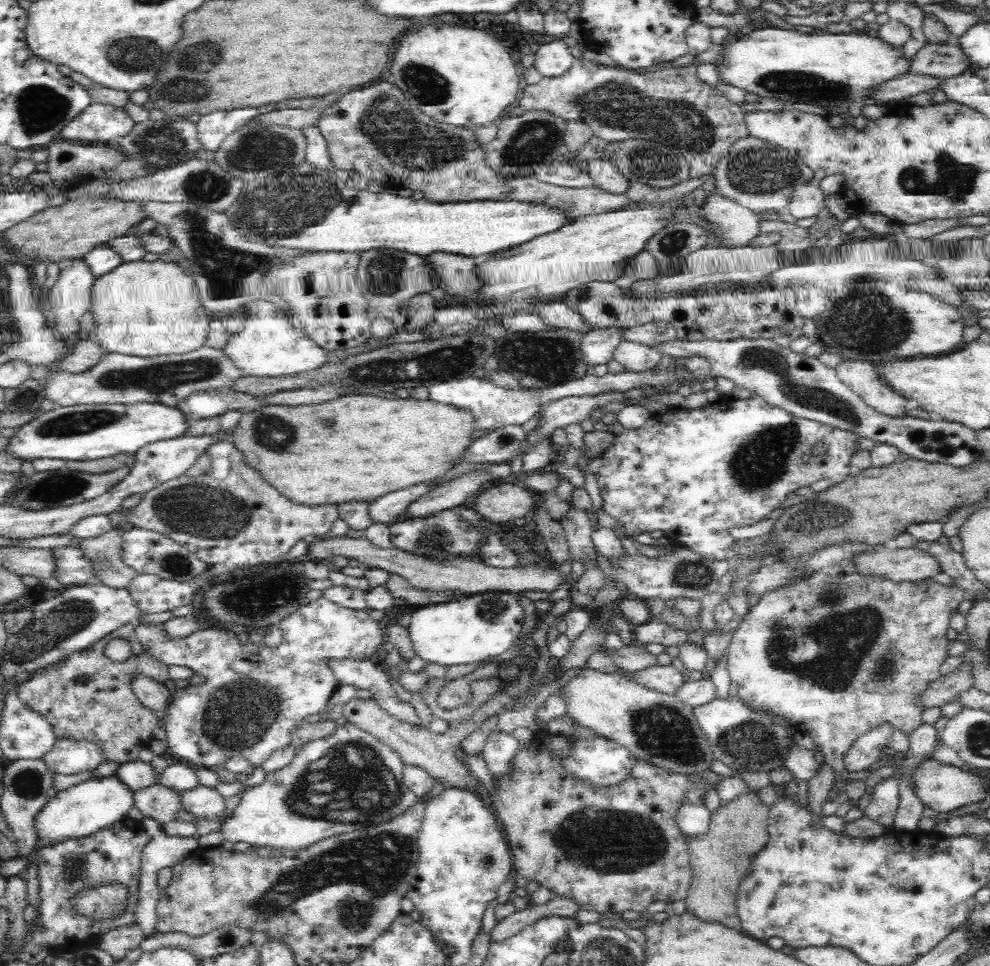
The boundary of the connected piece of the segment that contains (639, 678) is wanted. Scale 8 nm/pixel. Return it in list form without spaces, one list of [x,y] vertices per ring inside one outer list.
[[[672,665],[650,666],[638,672],[629,673],[627,678],[634,683],[648,688],[648,690],[659,691],[661,694],[674,695],[676,690],[684,684],[682,673],[678,672]]]

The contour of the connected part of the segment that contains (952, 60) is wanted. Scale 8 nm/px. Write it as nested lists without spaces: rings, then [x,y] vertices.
[[[928,42],[912,55],[909,72],[930,78],[947,79],[958,76],[968,67],[969,60],[959,46],[950,47],[946,43]]]

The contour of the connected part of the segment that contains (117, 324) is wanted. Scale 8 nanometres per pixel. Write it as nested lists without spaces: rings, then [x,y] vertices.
[[[162,259],[122,261],[95,278],[90,297],[94,339],[104,354],[186,354],[205,345],[211,320],[196,295],[194,278],[186,276],[183,265]]]

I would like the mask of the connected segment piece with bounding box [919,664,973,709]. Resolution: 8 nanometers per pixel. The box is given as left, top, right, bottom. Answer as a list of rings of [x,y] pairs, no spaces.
[[[962,664],[958,673],[941,676],[938,680],[932,682],[919,697],[919,702],[923,704],[924,709],[942,707],[946,702],[954,700],[960,692],[964,692],[971,687],[973,685],[970,669]]]

